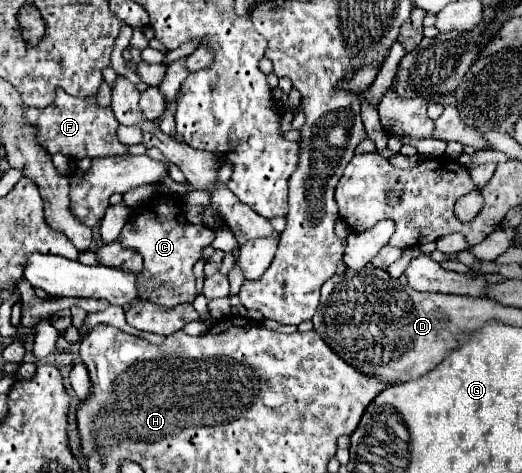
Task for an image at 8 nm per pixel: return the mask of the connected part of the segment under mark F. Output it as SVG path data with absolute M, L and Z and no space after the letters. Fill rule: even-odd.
M56 90L56 98L52 106L46 108L30 108L24 106L22 118L28 126L36 130L38 144L50 154L64 154L68 158L104 158L104 156L120 156L128 152L128 146L122 144L116 136L116 128L120 126L110 106L98 106L96 94L90 98L76 98L66 94L64 90Z

